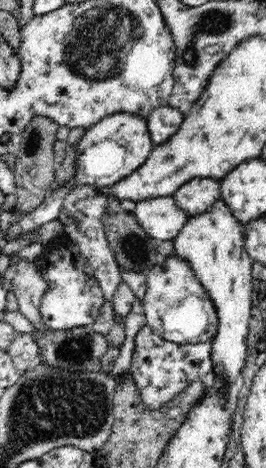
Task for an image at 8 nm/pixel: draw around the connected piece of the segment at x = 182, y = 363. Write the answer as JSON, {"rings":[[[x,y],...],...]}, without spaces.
{"rings":[[[148,324],[140,328],[137,333],[134,337],[135,348],[130,372],[136,390],[140,394],[140,400],[151,413],[168,407],[173,397],[184,393],[190,382],[200,380],[201,377],[213,371],[210,342],[173,343],[158,336]]]}

